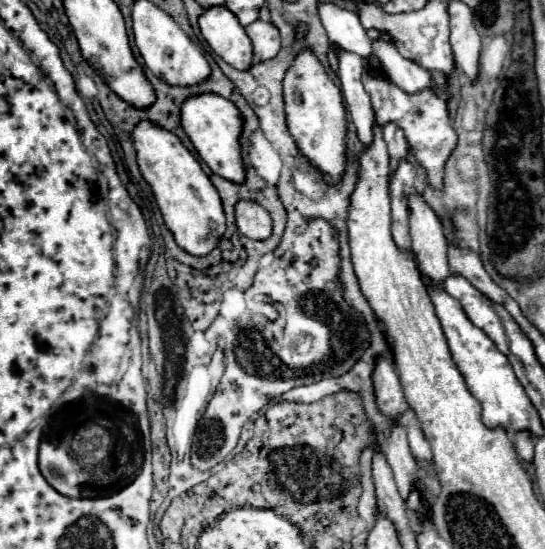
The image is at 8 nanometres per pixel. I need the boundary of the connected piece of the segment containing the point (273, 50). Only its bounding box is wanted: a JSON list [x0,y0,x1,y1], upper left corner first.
[246,20,280,62]

